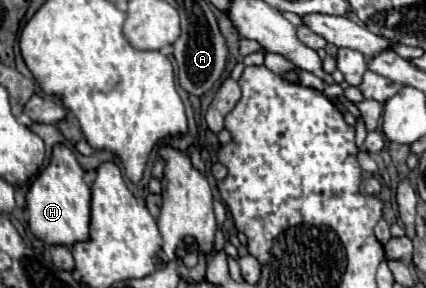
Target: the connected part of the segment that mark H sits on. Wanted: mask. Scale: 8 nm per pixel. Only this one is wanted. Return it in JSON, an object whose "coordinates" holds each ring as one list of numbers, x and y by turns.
{"coordinates":[[57,143,49,165,35,177,27,191,27,215,31,233,47,245,73,245,89,237,89,201,91,191,83,181,83,169,71,149]]}

